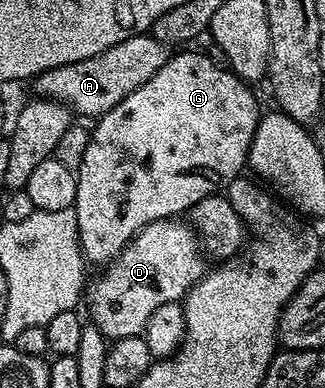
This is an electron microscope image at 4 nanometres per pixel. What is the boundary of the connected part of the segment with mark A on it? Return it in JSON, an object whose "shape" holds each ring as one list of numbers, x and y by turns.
{"shape":[[151,34,132,36,107,50,95,54,95,58,83,58,83,62,71,62,67,66,55,66,40,72,32,81,36,95,58,100,70,113,100,118,110,112,116,104,123,102,127,94,139,90,147,78,155,78,171,55,170,45,159,42]]}

